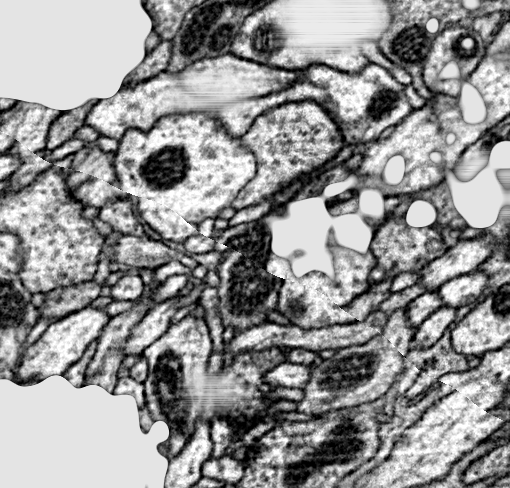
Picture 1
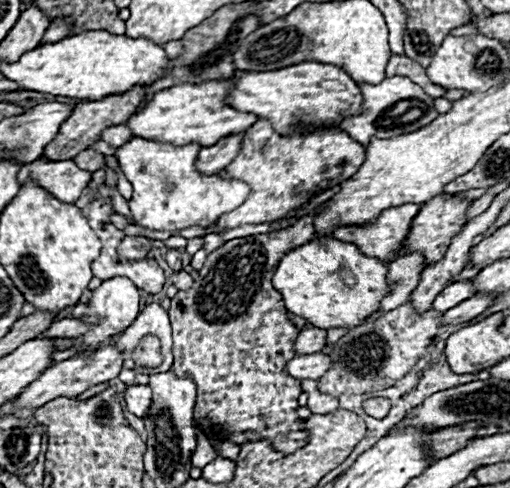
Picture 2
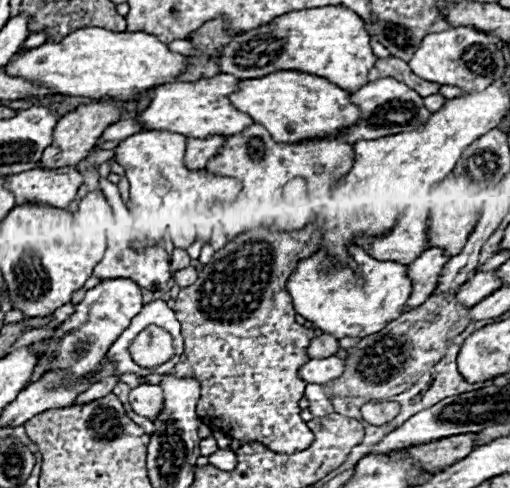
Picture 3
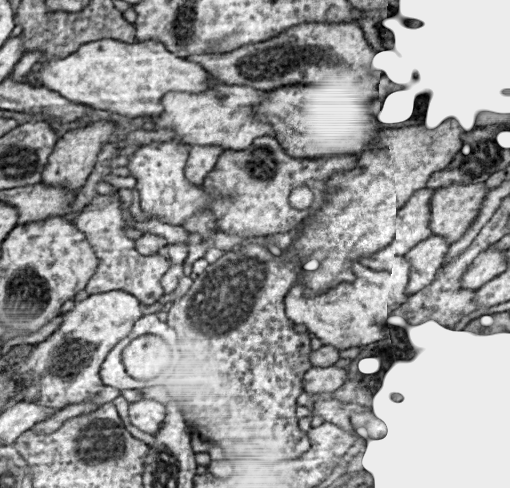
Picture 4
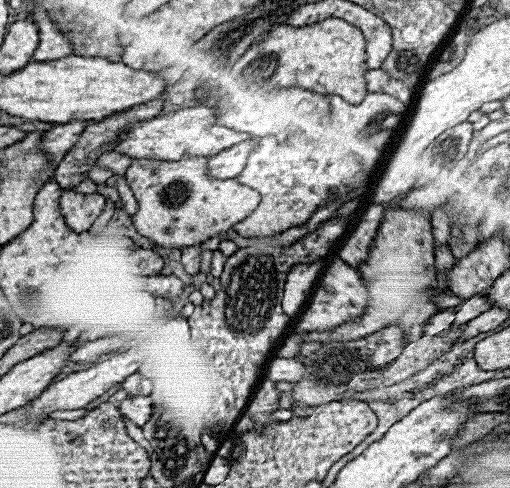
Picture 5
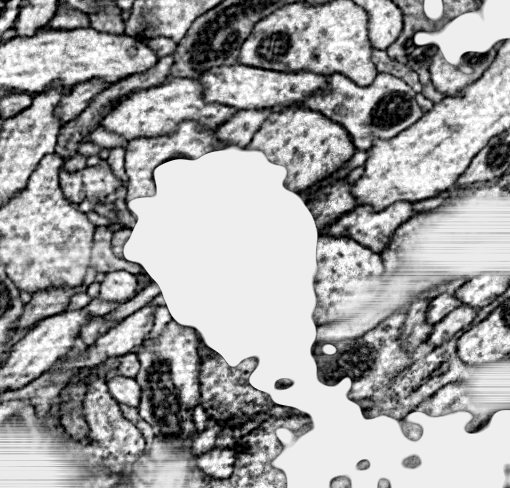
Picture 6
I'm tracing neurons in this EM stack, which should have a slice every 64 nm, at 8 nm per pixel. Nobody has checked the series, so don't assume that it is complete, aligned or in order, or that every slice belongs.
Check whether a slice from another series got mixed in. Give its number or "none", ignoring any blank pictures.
none

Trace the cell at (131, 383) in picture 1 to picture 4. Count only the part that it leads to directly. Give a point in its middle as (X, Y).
(148, 414)

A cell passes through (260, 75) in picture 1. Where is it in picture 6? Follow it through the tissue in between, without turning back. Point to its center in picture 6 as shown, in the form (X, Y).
(243, 87)

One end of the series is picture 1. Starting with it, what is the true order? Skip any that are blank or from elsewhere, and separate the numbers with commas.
1, 6, 5, 2, 3, 4

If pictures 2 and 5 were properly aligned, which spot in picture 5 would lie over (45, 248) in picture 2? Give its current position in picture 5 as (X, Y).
(49, 281)

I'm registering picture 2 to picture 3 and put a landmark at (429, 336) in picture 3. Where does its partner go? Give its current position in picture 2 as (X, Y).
(415, 333)

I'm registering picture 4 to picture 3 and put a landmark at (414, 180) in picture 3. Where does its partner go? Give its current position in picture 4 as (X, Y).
(419, 167)

